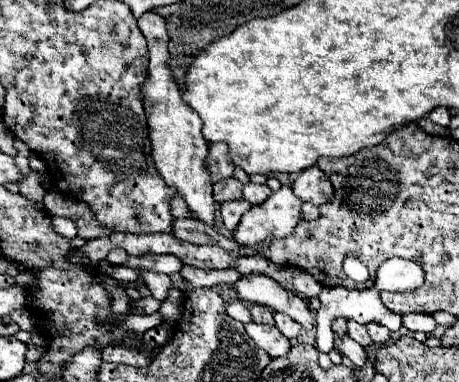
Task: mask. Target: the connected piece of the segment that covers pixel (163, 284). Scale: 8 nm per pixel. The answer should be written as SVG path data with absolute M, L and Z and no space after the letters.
M142 268L136 270L140 274L140 278L146 282L148 280L148 290L152 292L154 298L158 300L166 300L168 296L168 288L170 288L170 278L166 274L156 274L156 272L142 272Z

